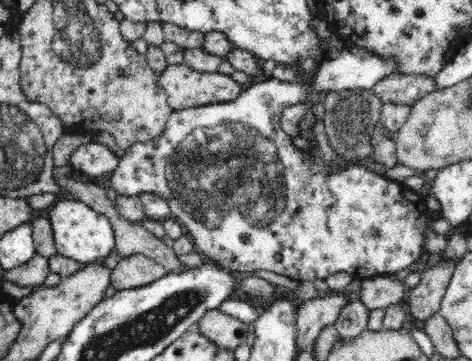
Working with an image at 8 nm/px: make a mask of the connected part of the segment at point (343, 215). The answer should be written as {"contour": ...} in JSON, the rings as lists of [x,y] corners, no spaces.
{"contour":[[[350,47],[344,49],[338,56],[334,56],[322,65],[319,65],[313,79],[305,85],[298,82],[284,82],[278,79],[267,79],[257,82],[244,89],[234,100],[224,101],[218,104],[207,104],[204,106],[187,108],[181,111],[173,111],[168,118],[165,129],[160,136],[148,142],[136,143],[125,150],[125,154],[119,158],[117,169],[112,174],[112,189],[118,195],[135,196],[143,193],[153,193],[170,203],[172,216],[176,216],[176,221],[183,226],[185,233],[195,242],[195,249],[203,258],[210,261],[216,261],[228,269],[236,270],[241,275],[249,275],[257,270],[266,270],[266,272],[275,272],[290,276],[294,280],[322,280],[335,272],[348,272],[354,277],[364,278],[375,277],[376,275],[387,276],[396,274],[401,270],[412,267],[420,260],[424,254],[424,234],[429,228],[430,210],[427,208],[427,202],[418,192],[413,192],[403,183],[392,182],[382,175],[369,170],[365,164],[350,163],[345,167],[334,169],[332,174],[326,175],[322,158],[316,155],[309,161],[304,157],[302,150],[294,147],[289,137],[279,126],[281,112],[290,106],[300,104],[314,96],[319,98],[326,92],[332,90],[359,89],[372,90],[373,86],[384,80],[384,77],[394,75],[399,72],[397,58],[387,58],[380,56],[376,52],[370,52],[367,48]]]}

